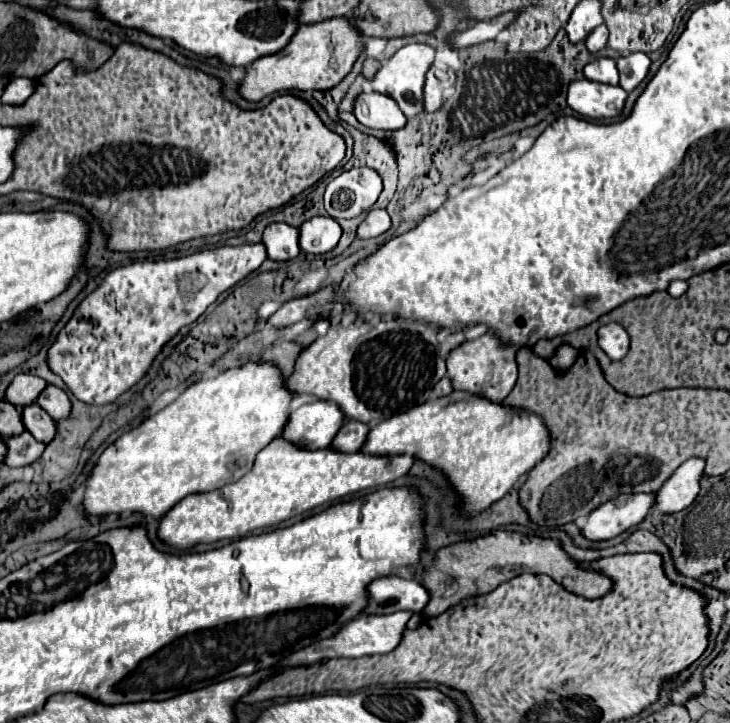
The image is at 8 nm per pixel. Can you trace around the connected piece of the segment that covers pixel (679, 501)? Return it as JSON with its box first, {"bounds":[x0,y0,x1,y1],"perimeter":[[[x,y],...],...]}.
{"bounds":[655,458,705,514],"perimeter":[[[689,458],[687,462],[683,462],[657,492],[655,508],[663,514],[673,514],[687,508],[699,494],[703,468],[705,468],[703,458]]]}

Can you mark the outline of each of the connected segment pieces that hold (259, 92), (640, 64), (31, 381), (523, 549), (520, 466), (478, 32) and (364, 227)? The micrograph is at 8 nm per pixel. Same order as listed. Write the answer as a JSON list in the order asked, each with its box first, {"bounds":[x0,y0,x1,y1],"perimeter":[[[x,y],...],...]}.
[{"bounds":[241,18,365,100],"perimeter":[[[329,18],[315,24],[301,24],[289,46],[273,56],[263,56],[247,68],[241,80],[241,94],[247,100],[261,100],[281,90],[329,90],[337,86],[363,52],[365,36],[351,18]]]},{"bounds":[617,52,651,92],"perimeter":[[[633,52],[629,56],[623,56],[617,60],[617,70],[619,70],[619,84],[627,92],[631,92],[645,76],[649,70],[651,60],[643,52]]]},{"bounds":[7,374,47,408],"perimeter":[[[17,374],[11,382],[11,386],[7,388],[7,400],[11,404],[15,404],[17,408],[25,408],[29,404],[35,404],[39,394],[45,390],[47,382],[39,376],[33,374]]]},{"bounds":[419,530,613,616],"perimeter":[[[493,530],[487,536],[479,536],[475,540],[463,540],[437,550],[435,560],[429,566],[429,572],[425,572],[425,576],[419,576],[421,584],[431,592],[431,600],[425,606],[425,616],[439,616],[441,612],[453,608],[465,598],[487,594],[499,584],[519,576],[521,572],[547,574],[565,588],[569,588],[571,592],[581,594],[585,598],[601,598],[613,588],[611,578],[607,578],[601,572],[581,568],[581,564],[575,562],[561,548],[561,542],[555,538],[527,536],[511,530]]]},{"bounds":[363,390,551,514],"perimeter":[[[453,390],[449,396],[431,398],[373,426],[363,450],[373,454],[411,452],[415,458],[441,468],[463,498],[463,512],[477,514],[503,498],[523,474],[535,468],[551,450],[551,442],[543,416]]]},{"bounds":[449,10,519,50],"perimeter":[[[509,10],[509,12],[503,12],[501,16],[491,18],[491,20],[481,20],[463,32],[455,32],[449,38],[449,44],[451,44],[451,48],[461,50],[461,48],[467,48],[467,46],[473,46],[479,42],[495,40],[509,24],[513,24],[513,20],[517,20],[517,16],[519,16],[517,10]]]},{"bounds":[357,210,391,238],"perimeter":[[[371,210],[367,218],[357,228],[357,238],[375,238],[391,228],[391,218],[387,210]]]}]

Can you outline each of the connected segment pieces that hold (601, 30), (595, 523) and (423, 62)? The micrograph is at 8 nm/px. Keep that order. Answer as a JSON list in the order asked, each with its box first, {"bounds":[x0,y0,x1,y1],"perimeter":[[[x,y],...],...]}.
[{"bounds":[585,24,607,52],"perimeter":[[[605,24],[597,26],[597,28],[587,36],[585,44],[587,44],[589,52],[599,52],[601,48],[605,48],[605,44],[607,44],[607,26],[605,26]]]},{"bounds":[583,492,655,540],"perimeter":[[[653,492],[641,494],[621,494],[615,500],[609,500],[595,508],[589,514],[587,524],[583,526],[583,534],[589,540],[609,540],[619,536],[621,532],[629,530],[643,522],[643,518],[651,512],[655,504]]]},{"bounds":[371,44,435,118],"perimeter":[[[407,44],[401,50],[397,50],[393,54],[393,58],[389,58],[389,62],[385,62],[381,66],[381,70],[371,80],[371,86],[373,86],[375,92],[391,96],[399,104],[403,114],[407,118],[413,118],[413,116],[425,112],[423,86],[425,86],[425,74],[431,68],[433,58],[435,58],[435,50],[431,46],[427,46],[427,44]]]}]

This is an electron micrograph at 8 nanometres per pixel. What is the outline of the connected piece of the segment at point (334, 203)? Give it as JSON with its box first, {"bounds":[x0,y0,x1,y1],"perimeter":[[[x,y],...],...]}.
{"bounds":[325,168,381,220],"perimeter":[[[373,168],[347,170],[329,182],[325,210],[335,220],[355,218],[377,202],[381,190],[381,178]]]}

